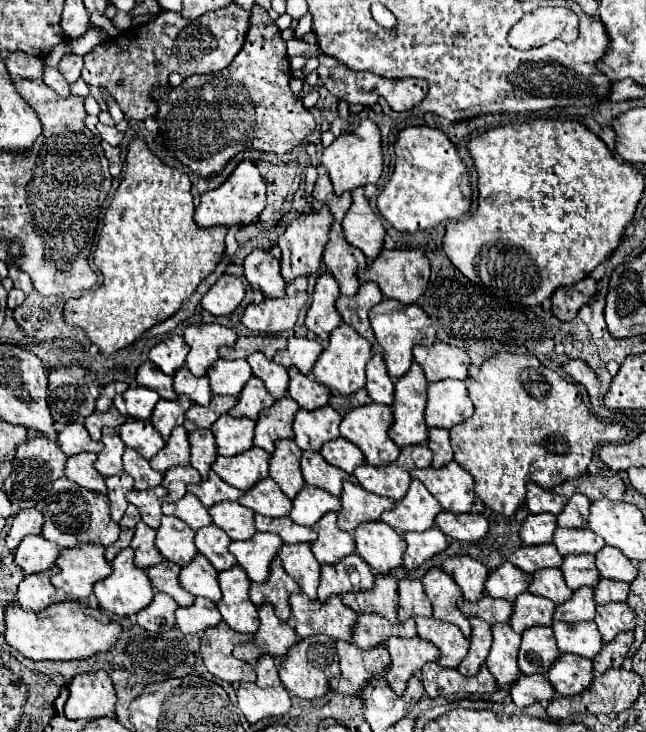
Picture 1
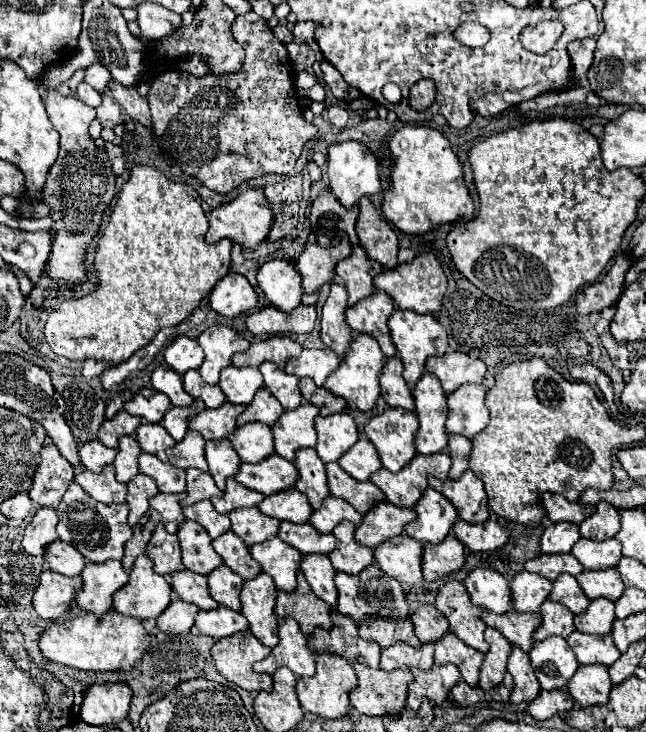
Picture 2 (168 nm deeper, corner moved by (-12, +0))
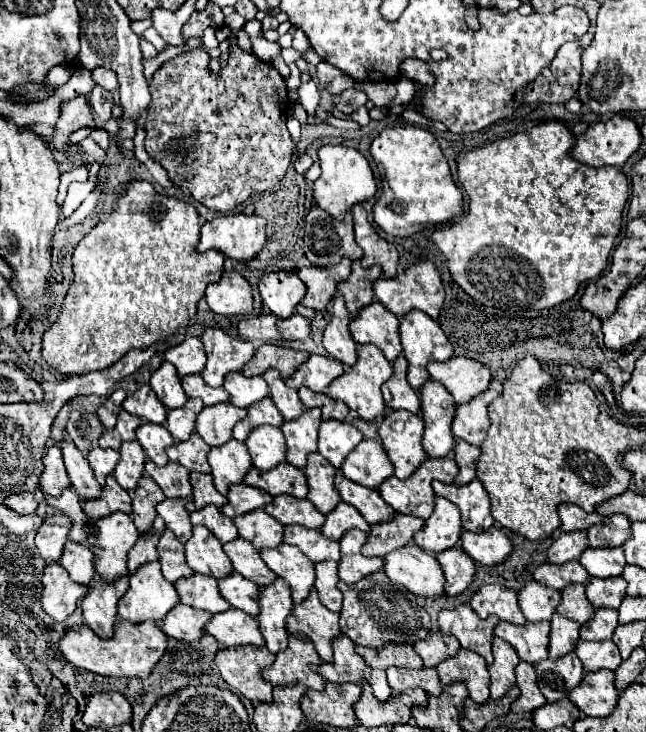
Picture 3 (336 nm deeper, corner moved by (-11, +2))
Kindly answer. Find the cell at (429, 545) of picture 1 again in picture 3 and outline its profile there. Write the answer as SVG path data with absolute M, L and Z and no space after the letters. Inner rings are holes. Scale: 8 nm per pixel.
M451 547L449 551L441 551L435 555L439 561L443 575L445 575L445 593L447 595L459 595L467 589L475 575L473 559L461 551L459 547Z

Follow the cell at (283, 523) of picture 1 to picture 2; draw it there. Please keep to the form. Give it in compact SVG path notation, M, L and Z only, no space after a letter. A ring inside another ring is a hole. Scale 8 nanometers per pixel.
M282 521L278 537L296 547L300 553L308 555L308 553L332 553L332 549L336 549L336 537L332 533L318 533L310 523L288 523Z

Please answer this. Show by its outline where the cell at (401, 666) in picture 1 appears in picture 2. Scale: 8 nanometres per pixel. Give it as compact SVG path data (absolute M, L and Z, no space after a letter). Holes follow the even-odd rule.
M434 665L430 671L412 669L414 681L408 687L408 709L418 711L422 705L422 699L430 699L434 707L442 707L442 703L448 699L450 689L460 681L460 671L456 665Z

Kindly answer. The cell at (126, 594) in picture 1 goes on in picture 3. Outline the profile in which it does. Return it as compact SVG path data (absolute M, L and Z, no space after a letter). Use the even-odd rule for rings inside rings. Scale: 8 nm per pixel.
M159 561L141 565L129 577L129 589L119 599L119 617L135 623L161 621L177 603L177 591L161 575Z

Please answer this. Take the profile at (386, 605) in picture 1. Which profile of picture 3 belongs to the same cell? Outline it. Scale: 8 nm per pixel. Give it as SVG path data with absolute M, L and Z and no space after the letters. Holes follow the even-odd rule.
M385 643L381 649L357 645L357 653L359 653L371 667L379 667L379 669L387 669L387 667L391 667L391 665L411 667L411 669L423 667L423 661L421 661L419 655L413 651L413 645L411 645L411 643Z

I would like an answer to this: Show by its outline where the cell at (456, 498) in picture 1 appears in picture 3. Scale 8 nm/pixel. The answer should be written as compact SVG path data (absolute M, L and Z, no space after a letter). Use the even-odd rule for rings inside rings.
M473 479L467 485L445 485L441 481L433 481L433 491L435 495L441 495L455 503L461 511L461 523L465 531L481 533L489 529L495 519L489 513L489 497L487 491L483 489L479 479Z

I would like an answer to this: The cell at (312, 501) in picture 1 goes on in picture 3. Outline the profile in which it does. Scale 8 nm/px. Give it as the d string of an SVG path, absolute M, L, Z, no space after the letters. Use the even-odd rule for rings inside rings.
M339 503L331 513L325 515L325 523L321 527L321 533L327 537L327 539L335 539L339 541L343 537L343 533L347 529L361 529L361 531L369 531L369 523L361 517L361 513L349 505L349 503Z

